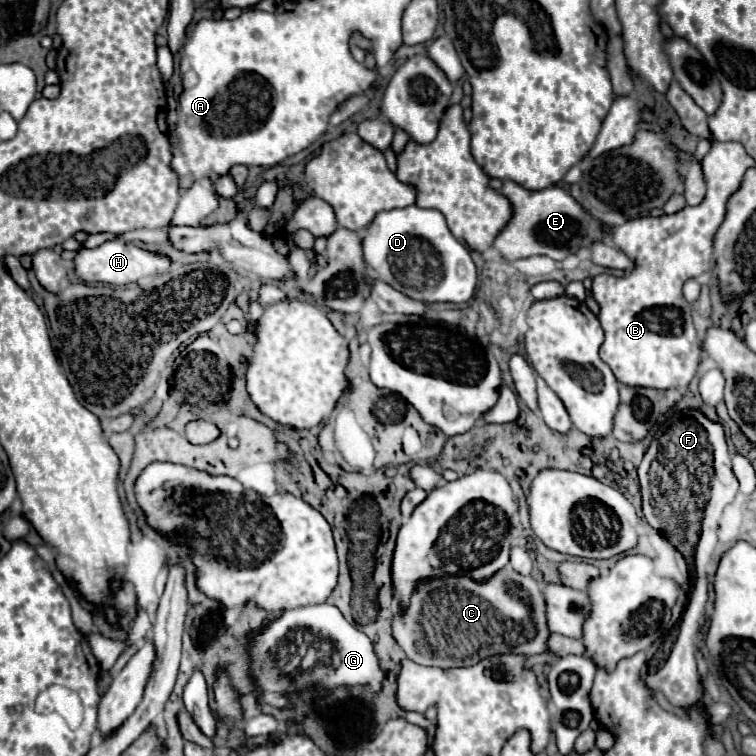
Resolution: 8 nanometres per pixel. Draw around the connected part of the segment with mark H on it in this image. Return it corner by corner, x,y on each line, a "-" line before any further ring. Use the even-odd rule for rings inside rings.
111,240
105,242
93,250
83,248
77,256
75,256
75,272
83,282
107,282
107,284
129,284
135,282
139,278
147,278
159,272
167,272
171,266
171,258
157,254
157,252
149,252
143,248
137,248
131,242
121,242
121,240

